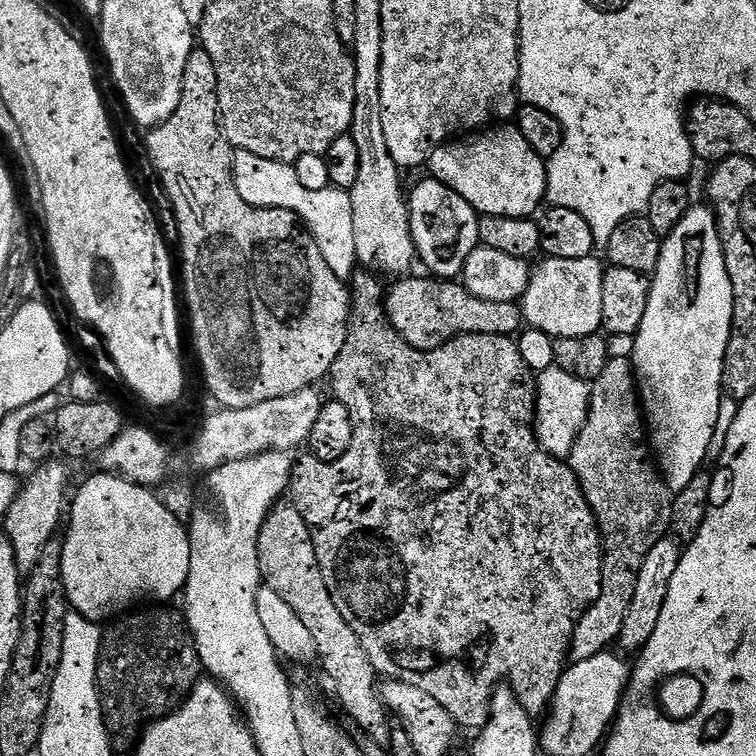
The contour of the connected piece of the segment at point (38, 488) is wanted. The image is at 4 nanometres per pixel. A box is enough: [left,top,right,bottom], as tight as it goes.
[2,462,68,574]

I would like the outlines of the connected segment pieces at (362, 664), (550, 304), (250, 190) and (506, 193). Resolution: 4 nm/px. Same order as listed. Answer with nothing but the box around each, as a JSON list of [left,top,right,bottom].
[[258,502,394,747],[522,255,605,338],[232,152,354,242],[426,122,548,218]]

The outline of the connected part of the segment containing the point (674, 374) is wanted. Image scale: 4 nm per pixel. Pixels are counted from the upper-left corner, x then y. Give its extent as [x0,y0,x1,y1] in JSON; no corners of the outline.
[630,206,734,494]

